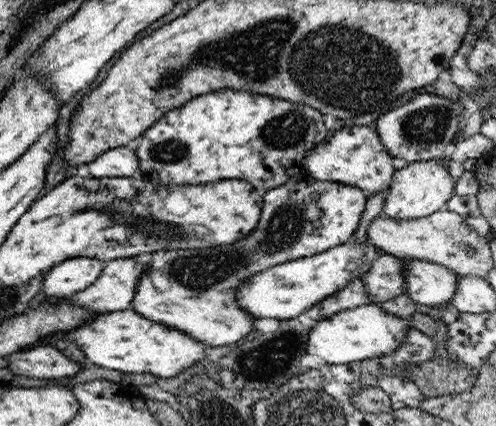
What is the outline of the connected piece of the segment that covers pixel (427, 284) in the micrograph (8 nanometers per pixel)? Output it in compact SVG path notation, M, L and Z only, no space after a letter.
M404 257L404 294L418 305L445 306L457 289L457 274L439 264Z

